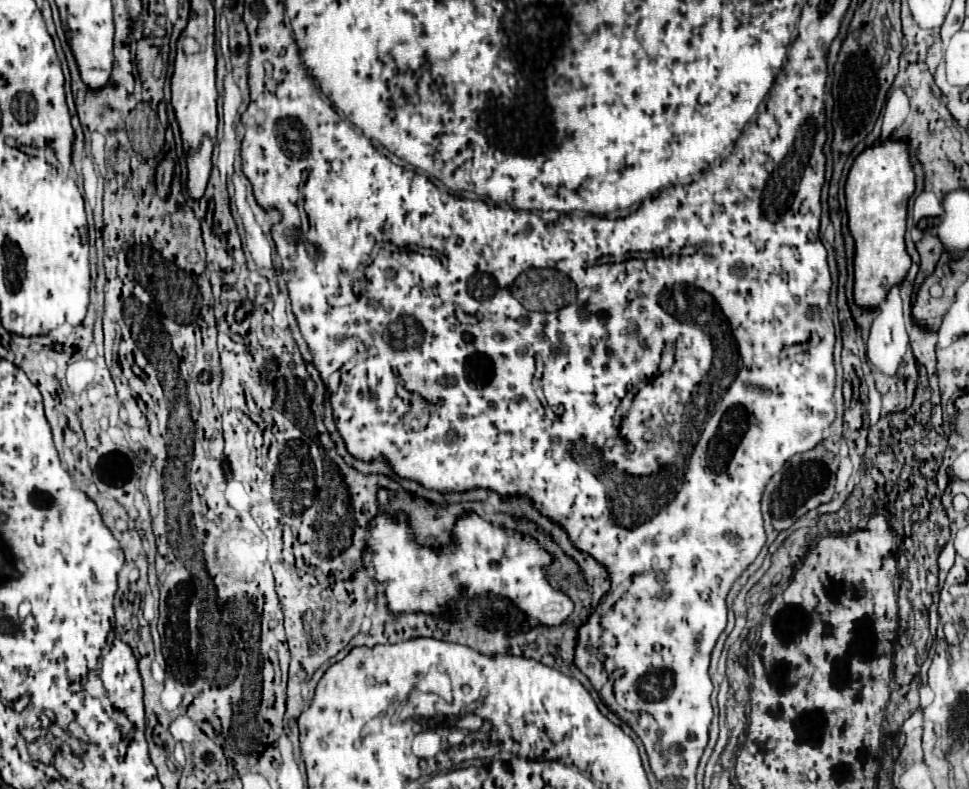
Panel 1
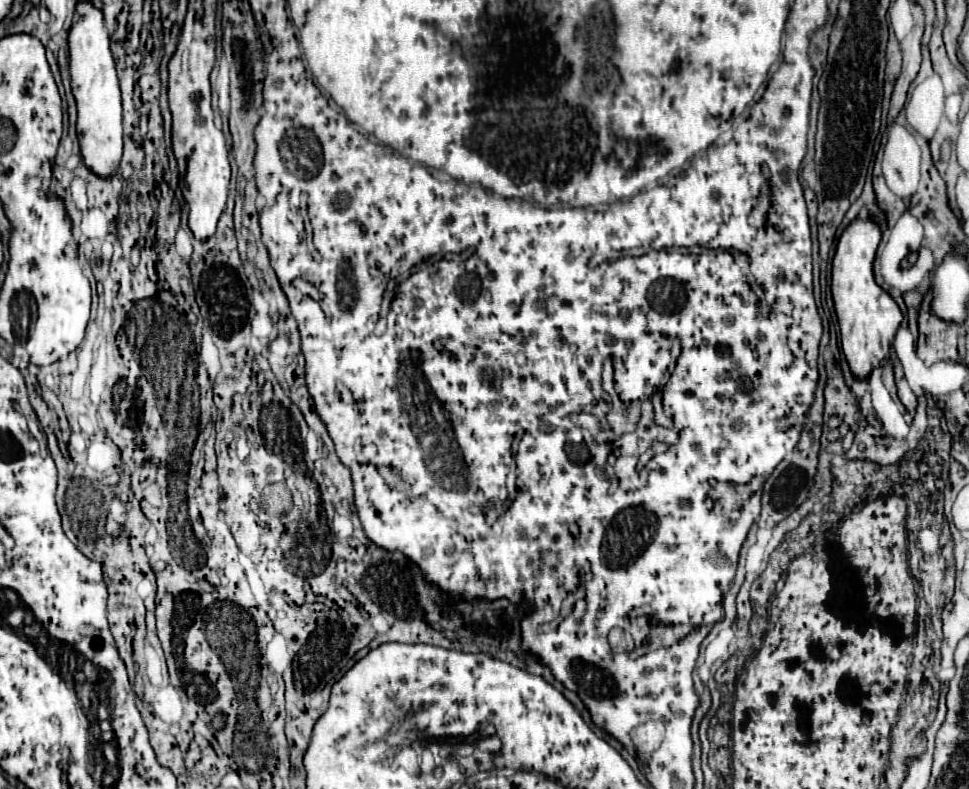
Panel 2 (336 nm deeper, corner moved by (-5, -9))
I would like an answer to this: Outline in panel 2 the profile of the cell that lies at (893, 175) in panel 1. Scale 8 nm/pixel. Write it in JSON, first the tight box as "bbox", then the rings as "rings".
{"bbox":[831,220,903,378],"rings":[[[853,220],[839,238],[839,250],[833,258],[831,294],[839,322],[841,348],[855,378],[867,378],[887,358],[903,314],[895,300],[877,286],[873,278],[873,260],[881,242],[879,226],[873,220]]]}

